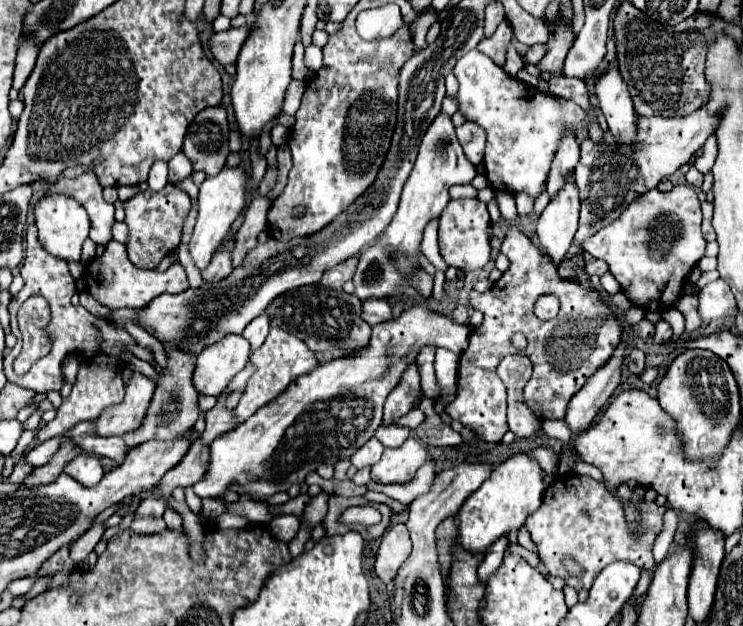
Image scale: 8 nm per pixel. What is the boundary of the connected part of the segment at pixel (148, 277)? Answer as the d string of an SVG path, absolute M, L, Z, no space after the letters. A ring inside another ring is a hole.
M110 241L110 245L106 245L106 251L92 259L86 267L84 273L84 281L86 281L86 289L88 293L104 307L108 309L142 309L146 307L152 299L156 299L162 293L182 293L188 289L188 279L186 279L186 271L180 263L174 263L170 269L166 271L158 271L158 269L138 269L134 267L134 263L128 259L126 255L126 247L124 243L118 241Z

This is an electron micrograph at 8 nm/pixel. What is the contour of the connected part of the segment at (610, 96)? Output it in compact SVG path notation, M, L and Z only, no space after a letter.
M608 67L604 73L596 77L596 95L600 101L600 109L606 115L608 127L612 135L624 143L634 143L634 123L636 113L632 107L632 99L628 87L618 71L618 67Z

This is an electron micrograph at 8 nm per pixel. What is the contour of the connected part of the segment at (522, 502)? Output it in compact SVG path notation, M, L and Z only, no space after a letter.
M514 453L512 457L496 465L492 475L480 485L478 491L468 497L458 513L462 547L472 553L486 553L490 545L506 531L518 531L518 527L524 525L526 517L534 513L542 503L542 479L544 471L540 469L538 461L534 461L534 457L530 457L528 453Z

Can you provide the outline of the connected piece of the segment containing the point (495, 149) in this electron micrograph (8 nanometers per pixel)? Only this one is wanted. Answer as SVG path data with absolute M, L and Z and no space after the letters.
M472 49L456 63L454 75L460 83L460 111L468 121L482 125L488 133L484 155L488 183L496 191L526 191L532 197L538 197L564 129L578 131L586 113L574 105L574 101L544 95L538 89L510 77L478 49Z

